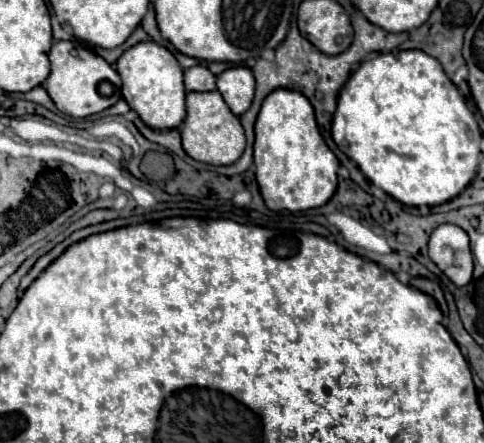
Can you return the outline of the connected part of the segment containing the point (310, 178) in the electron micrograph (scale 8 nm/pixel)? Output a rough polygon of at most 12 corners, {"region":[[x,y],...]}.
{"region":[[277,89],[255,123],[271,211],[325,205],[339,161],[305,95]]}

